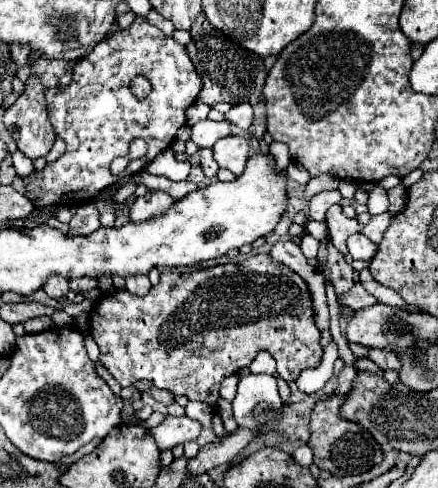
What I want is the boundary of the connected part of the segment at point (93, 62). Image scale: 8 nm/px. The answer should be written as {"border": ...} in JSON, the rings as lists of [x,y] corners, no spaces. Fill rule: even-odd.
{"border":[[[137,16],[127,30],[117,30],[99,42],[89,56],[77,60],[69,86],[45,90],[49,120],[57,136],[65,140],[67,152],[59,160],[47,162],[43,170],[35,170],[23,178],[25,196],[37,208],[91,202],[99,192],[121,180],[121,176],[111,174],[111,162],[127,156],[133,138],[143,138],[149,144],[149,152],[139,160],[131,160],[123,176],[141,172],[161,150],[171,146],[177,130],[185,124],[185,110],[195,102],[199,90],[201,78],[185,46]],[[135,76],[151,82],[151,94],[145,100],[133,96],[129,88]]]}

